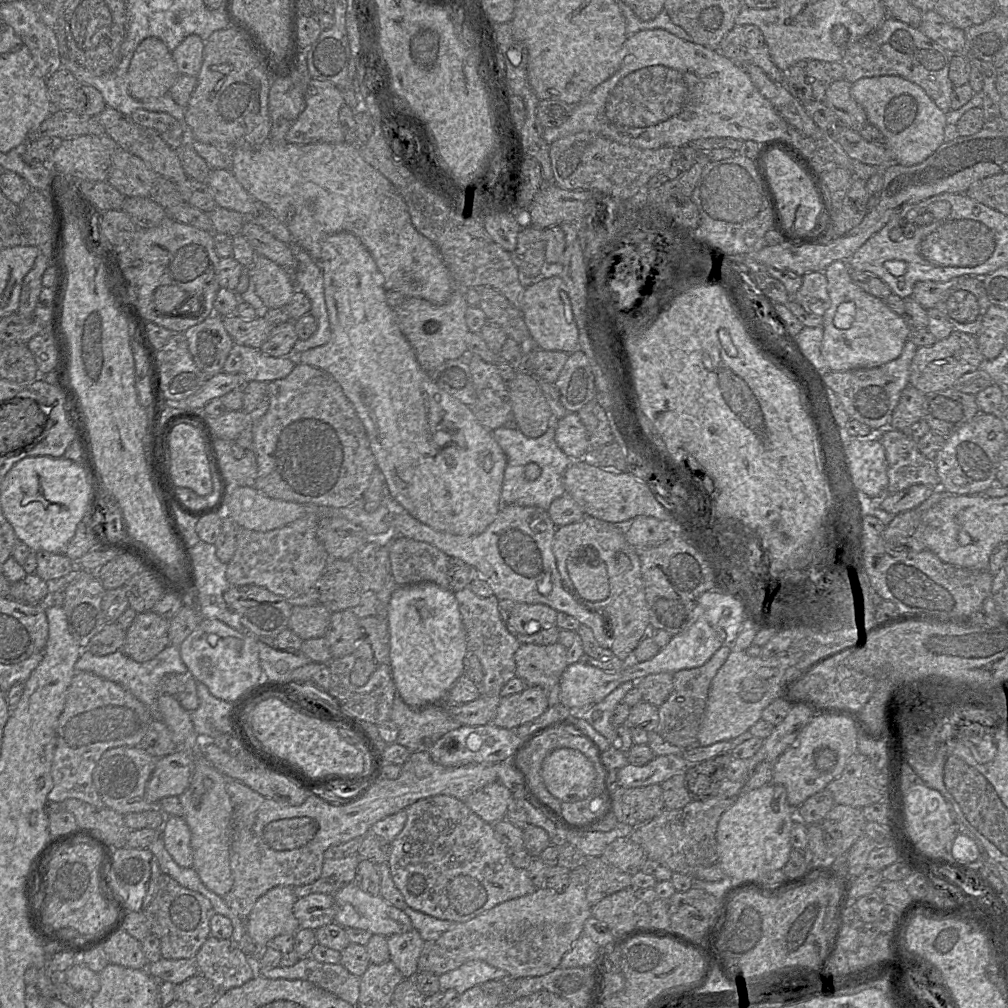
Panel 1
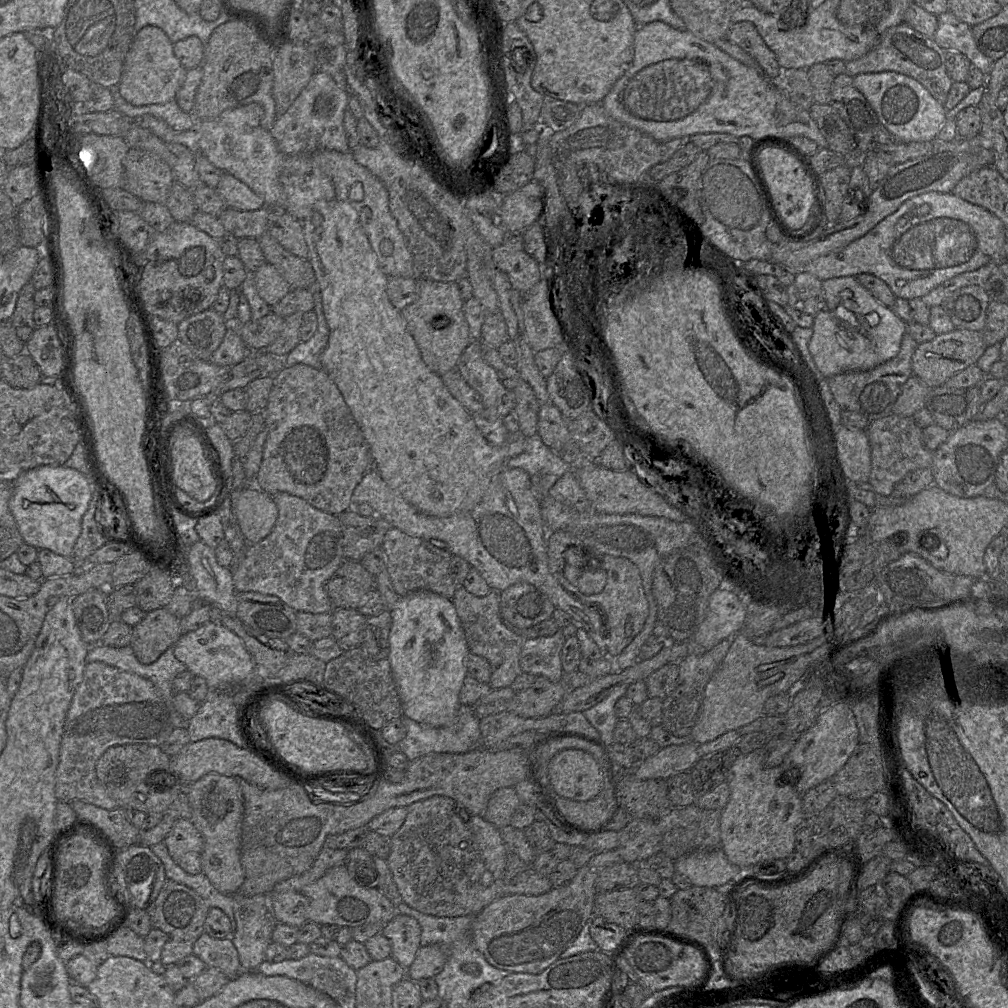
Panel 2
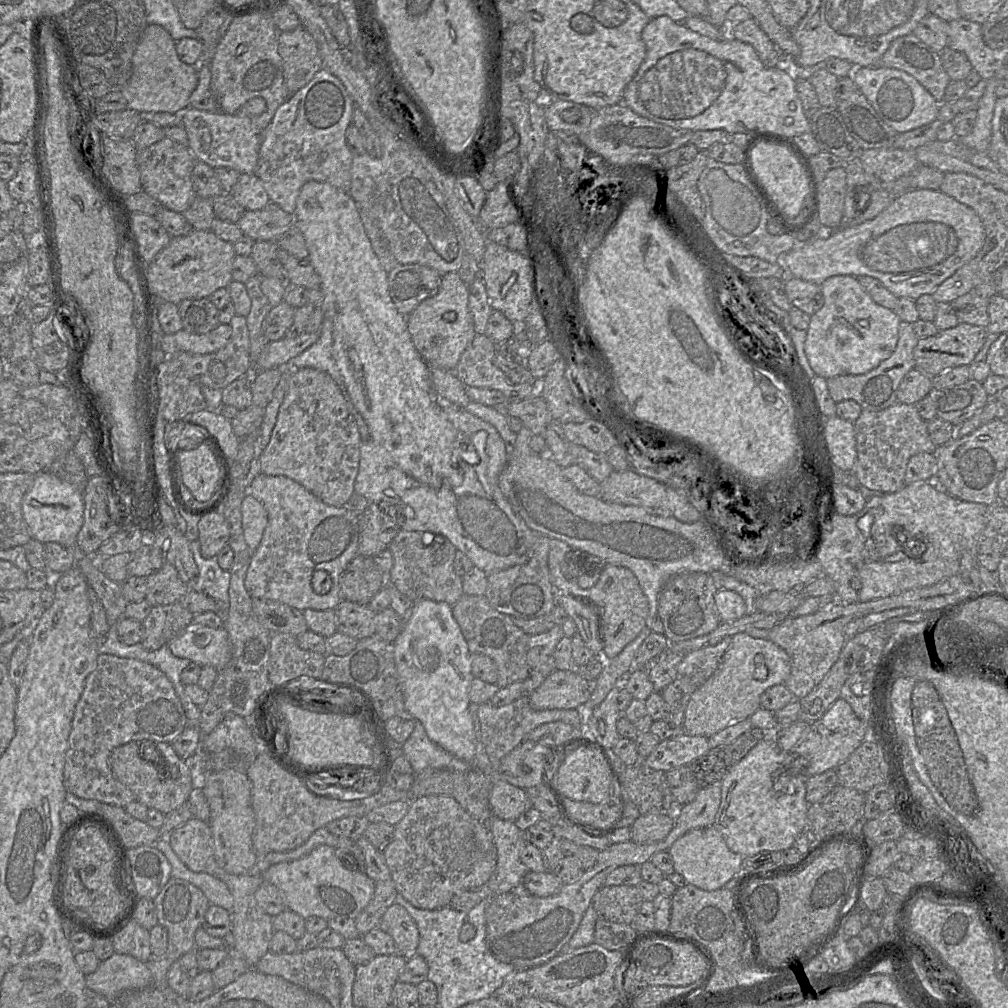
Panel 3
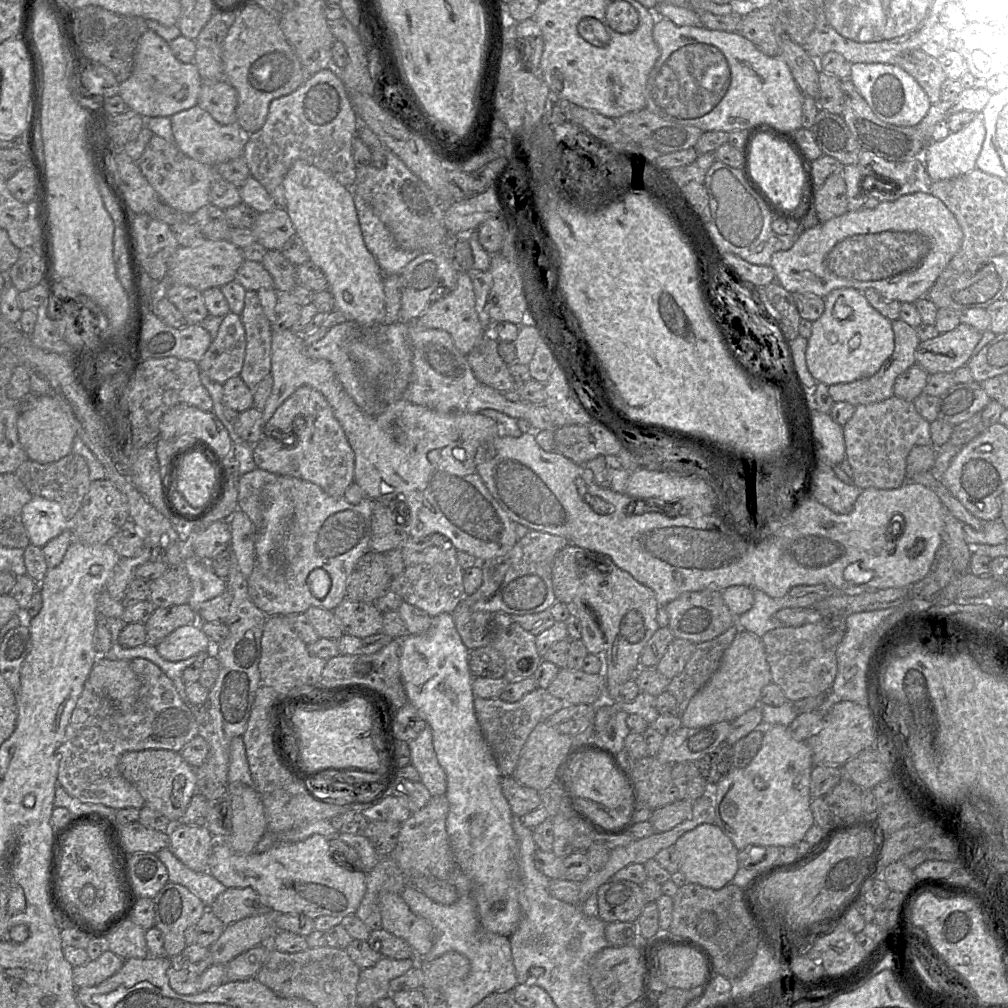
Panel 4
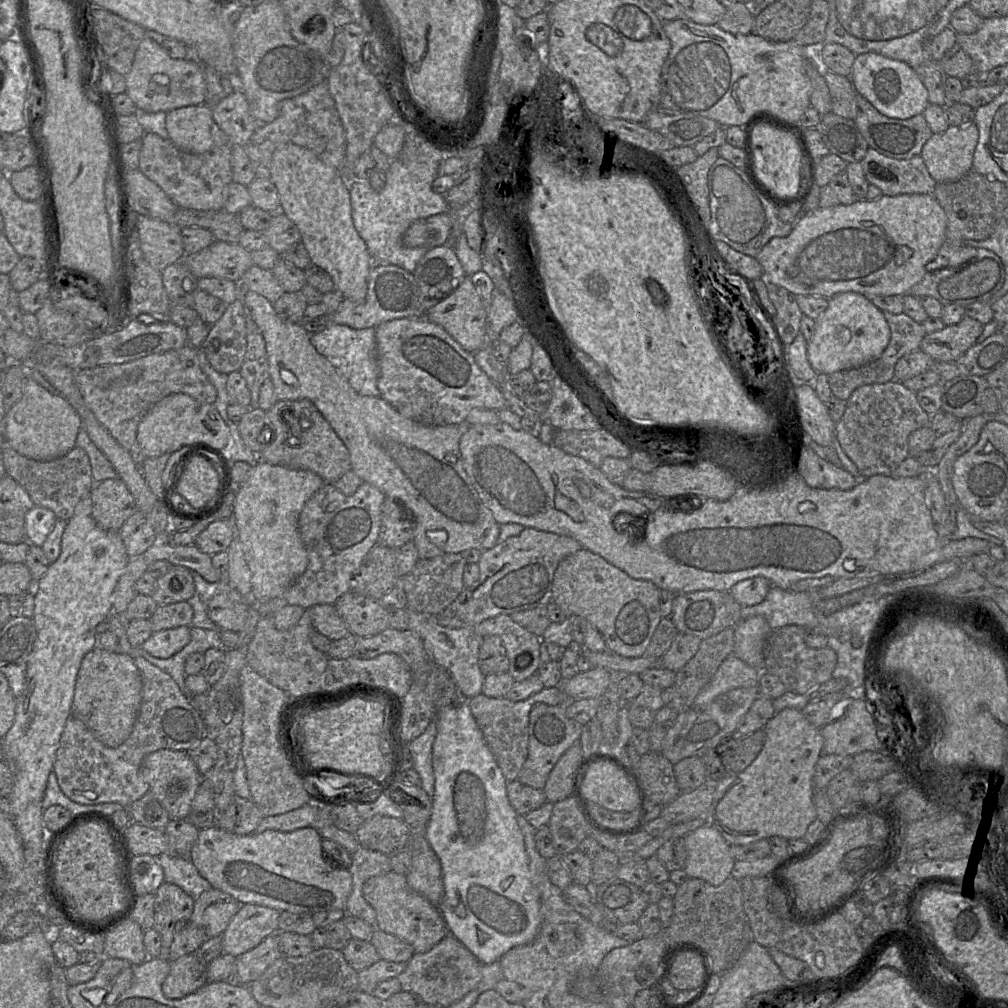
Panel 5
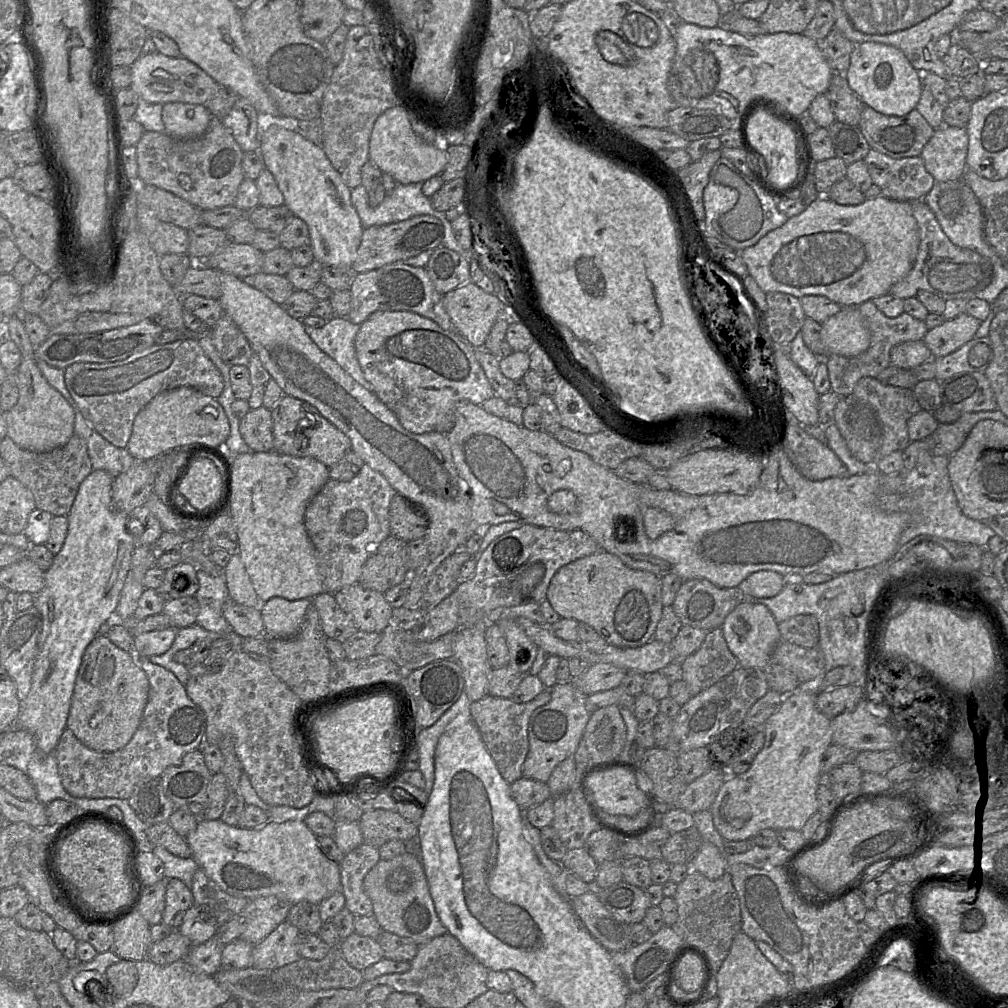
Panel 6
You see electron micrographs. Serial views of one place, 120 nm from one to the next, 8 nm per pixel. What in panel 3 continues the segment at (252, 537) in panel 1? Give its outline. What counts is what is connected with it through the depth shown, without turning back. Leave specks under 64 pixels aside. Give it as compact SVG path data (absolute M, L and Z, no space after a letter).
M264 474L257 475L251 483L248 494L251 494L257 499L267 511L268 523L263 533L262 540L259 547L252 553L250 565L248 567L244 585L247 592L252 598L268 599L282 602L300 611L306 609L313 609L318 611L336 610L342 599L340 596L340 576L351 563L351 561L358 555L359 545L359 512L352 510L349 506L335 507L322 502L319 498L306 490L303 486L285 476L269 476Z

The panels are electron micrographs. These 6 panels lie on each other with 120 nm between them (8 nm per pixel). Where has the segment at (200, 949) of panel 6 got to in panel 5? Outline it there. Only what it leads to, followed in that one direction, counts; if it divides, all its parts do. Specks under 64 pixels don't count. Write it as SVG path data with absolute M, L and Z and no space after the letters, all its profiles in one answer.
M195 953L172 961L169 975L162 986L165 996L181 999L197 991L208 982L207 968L208 965L200 961Z

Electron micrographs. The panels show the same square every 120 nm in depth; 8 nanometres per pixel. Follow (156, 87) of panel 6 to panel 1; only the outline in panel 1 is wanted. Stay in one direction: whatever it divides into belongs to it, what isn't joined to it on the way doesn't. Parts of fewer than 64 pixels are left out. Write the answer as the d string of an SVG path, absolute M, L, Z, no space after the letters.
M156 37L144 39L136 48L128 69L128 92L136 100L147 101L169 93L180 76L171 51Z

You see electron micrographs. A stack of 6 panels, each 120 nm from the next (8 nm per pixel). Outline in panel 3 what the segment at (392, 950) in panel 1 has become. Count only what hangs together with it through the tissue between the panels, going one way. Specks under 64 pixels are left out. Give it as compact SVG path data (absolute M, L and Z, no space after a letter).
M392 904L382 917L379 928L394 940L397 953L406 959L417 955L419 931L408 912L399 904Z

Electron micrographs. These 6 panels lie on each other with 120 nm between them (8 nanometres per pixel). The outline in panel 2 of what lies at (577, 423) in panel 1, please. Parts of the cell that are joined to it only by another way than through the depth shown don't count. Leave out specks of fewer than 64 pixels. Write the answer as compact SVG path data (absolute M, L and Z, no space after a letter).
M545 403L540 406L537 434L542 442L555 452L561 451L569 442L568 420L552 403Z

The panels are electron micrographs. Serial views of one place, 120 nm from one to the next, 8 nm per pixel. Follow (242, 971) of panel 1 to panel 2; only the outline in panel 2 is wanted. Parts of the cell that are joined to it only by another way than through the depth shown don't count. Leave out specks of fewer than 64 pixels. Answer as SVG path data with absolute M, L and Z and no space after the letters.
M204 932L194 944L193 954L208 968L217 968L230 979L242 972L238 951L231 937L217 939Z

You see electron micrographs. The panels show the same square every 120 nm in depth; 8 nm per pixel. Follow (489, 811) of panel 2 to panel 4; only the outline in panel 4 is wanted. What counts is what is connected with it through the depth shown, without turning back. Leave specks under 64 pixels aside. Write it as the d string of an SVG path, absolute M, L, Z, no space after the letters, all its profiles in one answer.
M503 776L501 787L515 816L522 817L541 806L540 792L521 785L512 776Z

